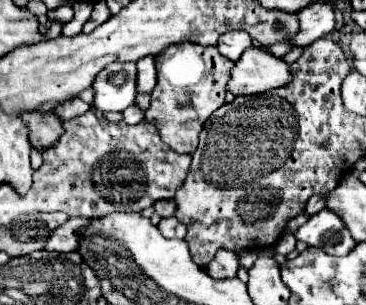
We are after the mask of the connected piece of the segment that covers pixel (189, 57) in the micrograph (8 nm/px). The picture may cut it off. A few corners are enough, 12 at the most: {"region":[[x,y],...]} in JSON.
{"region":[[175,43],[155,57],[145,121],[193,153],[233,63]]}

